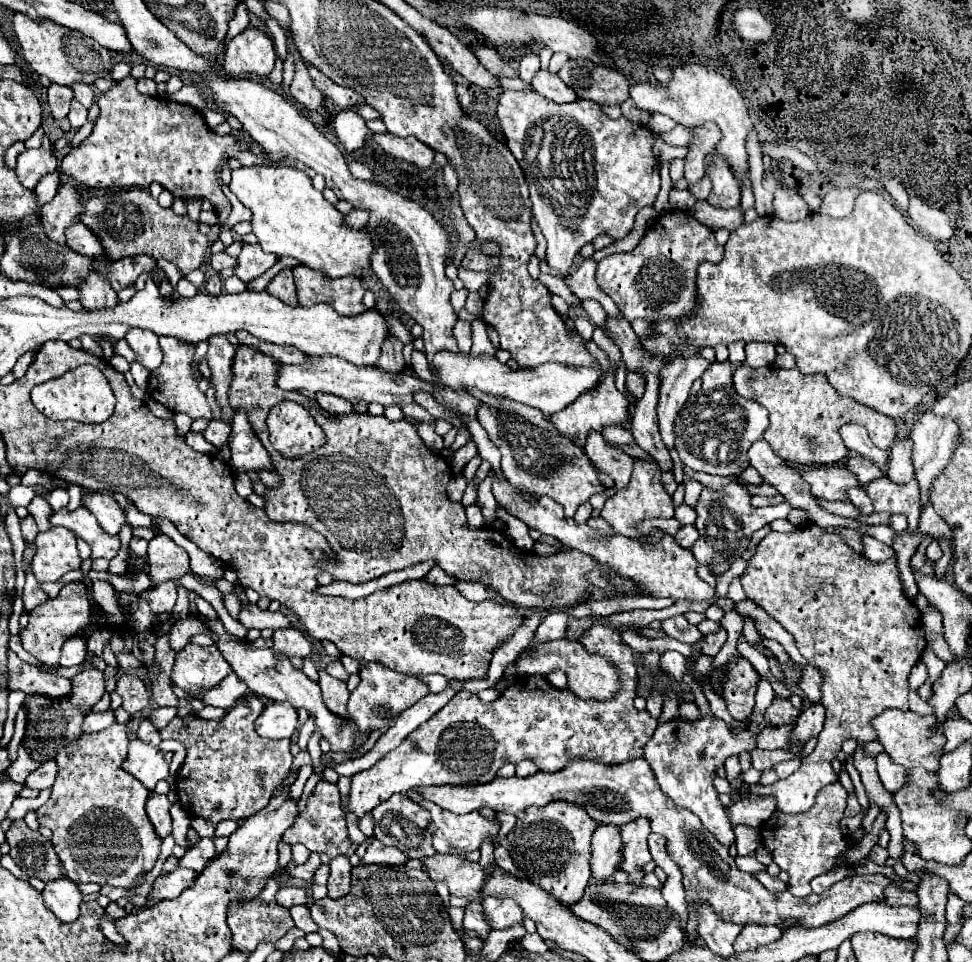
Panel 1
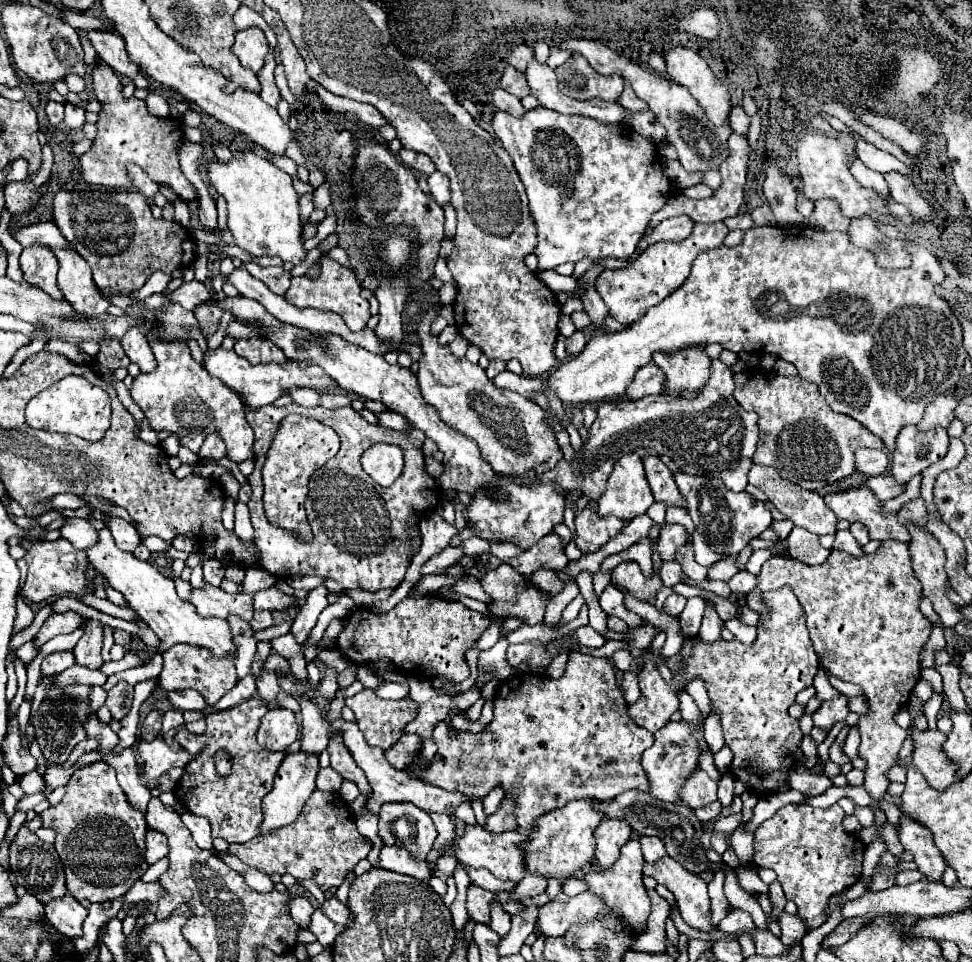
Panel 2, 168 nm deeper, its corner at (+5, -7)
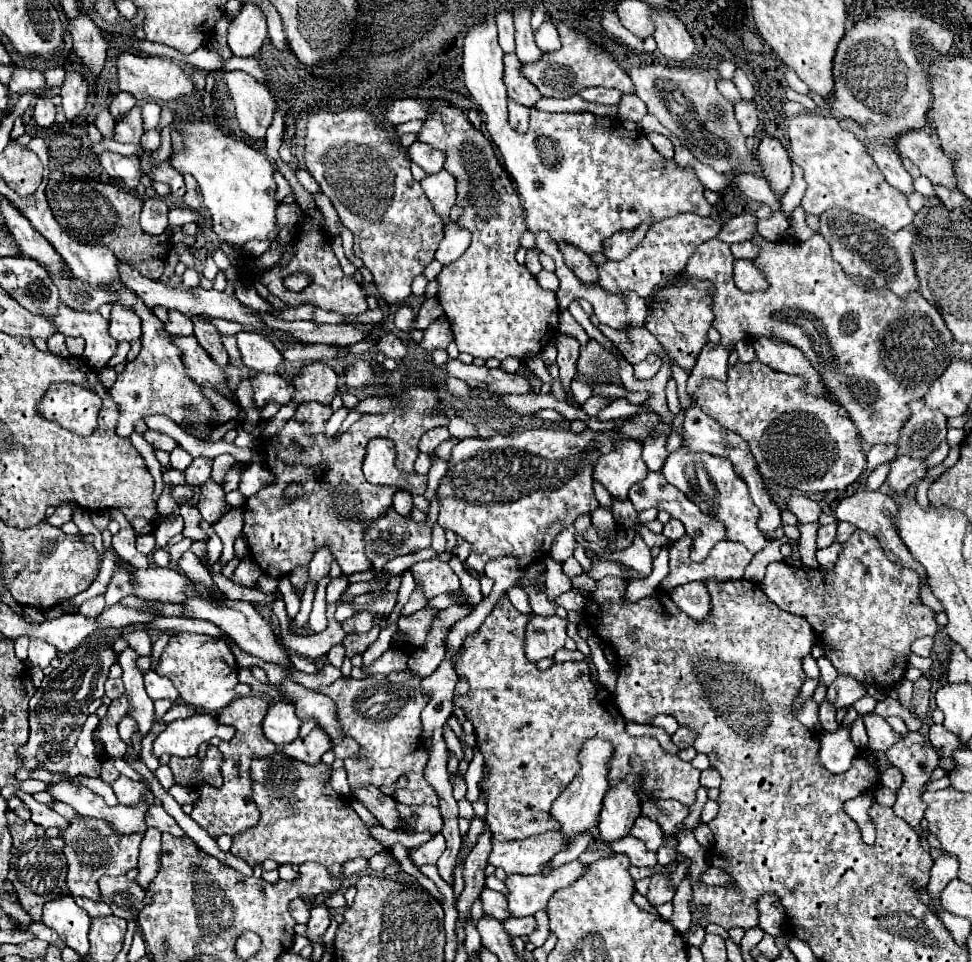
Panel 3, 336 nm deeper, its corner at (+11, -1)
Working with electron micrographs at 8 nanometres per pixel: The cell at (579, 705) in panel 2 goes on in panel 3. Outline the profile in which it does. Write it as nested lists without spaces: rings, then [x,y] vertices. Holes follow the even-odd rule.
[[[507,594],[499,598],[493,612],[485,618],[481,628],[463,640],[463,652],[455,662],[455,672],[459,678],[465,678],[469,691],[456,697],[456,705],[473,722],[476,734],[476,747],[485,756],[485,766],[489,768],[489,776],[481,784],[481,792],[487,796],[487,816],[485,822],[491,826],[495,840],[523,840],[535,834],[543,834],[549,830],[557,830],[557,820],[549,816],[553,800],[565,790],[567,784],[579,772],[579,750],[581,744],[589,738],[603,738],[615,746],[615,754],[611,760],[609,782],[617,784],[625,774],[641,774],[643,792],[655,794],[657,798],[675,798],[687,806],[695,802],[695,792],[699,784],[699,770],[695,770],[689,762],[683,762],[675,754],[663,752],[661,744],[649,736],[633,738],[625,732],[625,720],[613,704],[613,696],[599,684],[591,682],[587,660],[583,662],[561,662],[553,664],[547,670],[539,670],[535,662],[529,662],[525,656],[525,628],[531,618],[517,612],[509,602]]]

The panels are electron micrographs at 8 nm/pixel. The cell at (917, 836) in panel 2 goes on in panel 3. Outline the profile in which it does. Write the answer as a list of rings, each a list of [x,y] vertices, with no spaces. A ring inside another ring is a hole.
[[[909,732],[905,738],[897,740],[887,752],[885,756],[889,756],[889,764],[897,766],[903,774],[903,784],[901,788],[897,790],[897,802],[893,806],[895,814],[899,818],[903,818],[911,828],[919,826],[921,820],[923,820],[923,814],[925,814],[925,802],[921,800],[921,794],[925,792],[925,786],[927,782],[931,780],[931,772],[937,768],[937,762],[939,762],[939,756],[933,748],[925,746],[927,744],[927,738],[919,732]]]

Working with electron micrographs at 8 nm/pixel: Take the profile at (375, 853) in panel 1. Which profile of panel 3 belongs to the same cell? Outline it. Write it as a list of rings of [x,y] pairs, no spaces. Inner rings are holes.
[[[437,834],[433,840],[429,840],[427,844],[419,846],[417,850],[413,850],[413,852],[409,854],[409,858],[411,858],[417,866],[423,866],[423,864],[435,864],[443,850],[445,850],[445,838],[443,838],[441,834]]]

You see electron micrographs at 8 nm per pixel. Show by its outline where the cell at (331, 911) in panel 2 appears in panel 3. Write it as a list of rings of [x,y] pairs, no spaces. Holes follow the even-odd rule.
[[[319,904],[311,910],[311,920],[307,922],[307,940],[311,946],[321,944],[323,946],[323,934],[329,928],[331,918],[329,918],[329,908],[325,904]]]

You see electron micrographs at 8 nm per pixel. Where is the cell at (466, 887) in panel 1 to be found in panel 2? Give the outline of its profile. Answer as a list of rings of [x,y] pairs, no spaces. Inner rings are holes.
[[[471,884],[467,888],[467,900],[465,900],[465,906],[467,906],[467,912],[469,912],[469,918],[473,918],[475,922],[485,922],[489,924],[489,902],[493,900],[493,892],[477,886],[477,884]]]

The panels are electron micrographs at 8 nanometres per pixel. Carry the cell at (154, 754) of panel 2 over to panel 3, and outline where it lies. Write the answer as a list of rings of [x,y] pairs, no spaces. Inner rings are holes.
[[[195,714],[185,720],[171,722],[153,742],[153,754],[159,758],[161,754],[189,758],[197,754],[197,748],[211,738],[219,738],[229,742],[235,734],[235,728],[217,722],[213,714]]]

